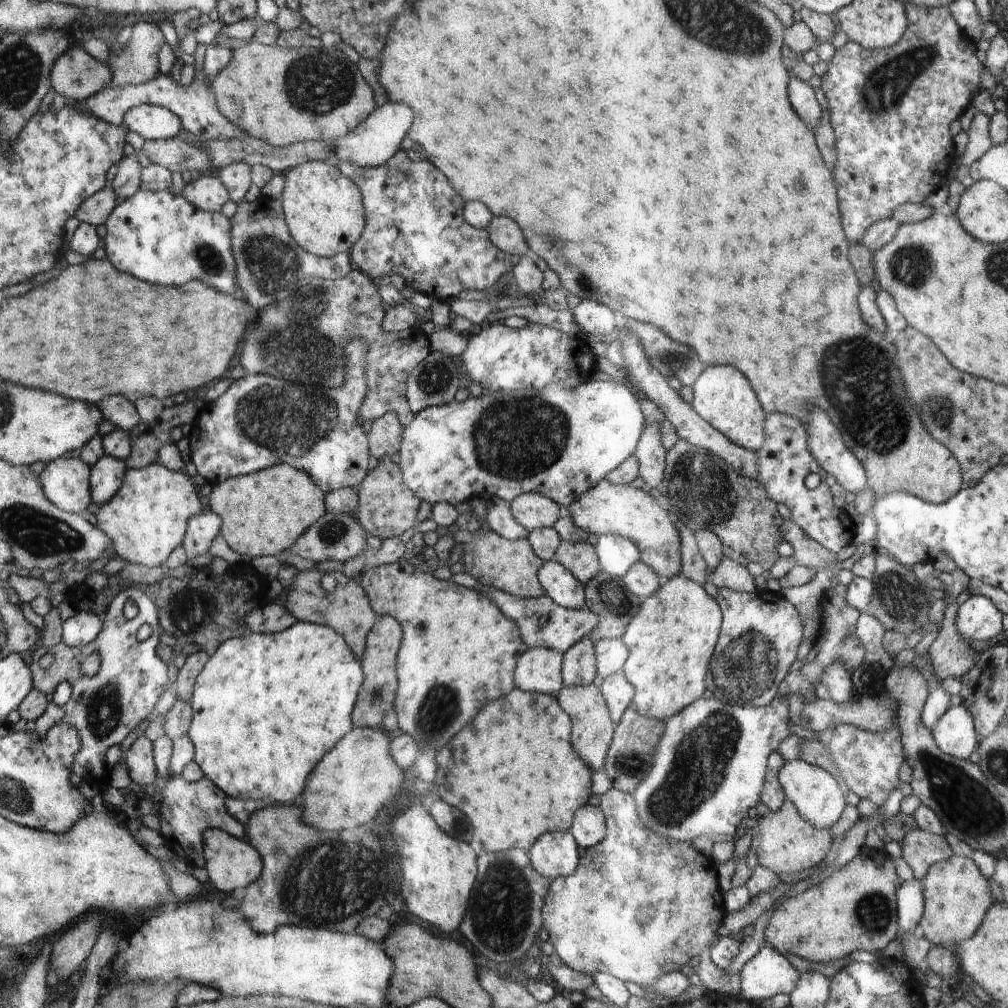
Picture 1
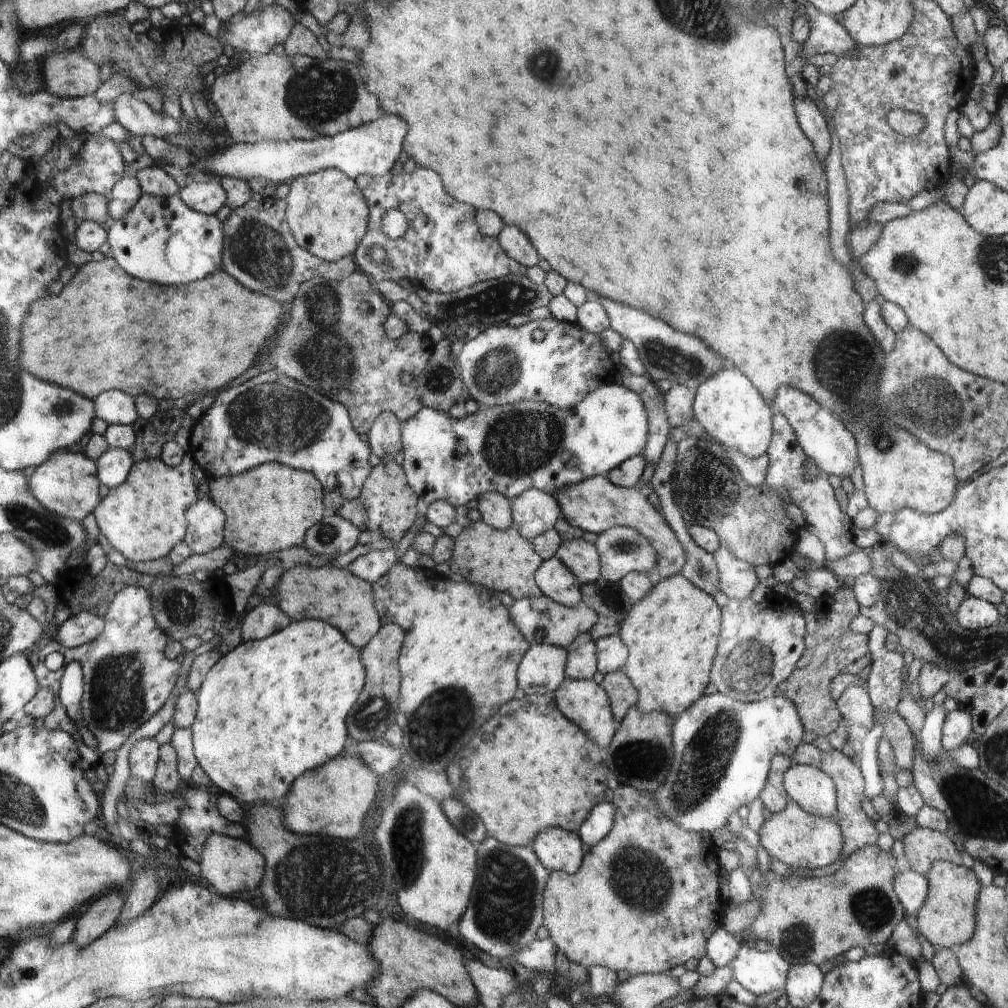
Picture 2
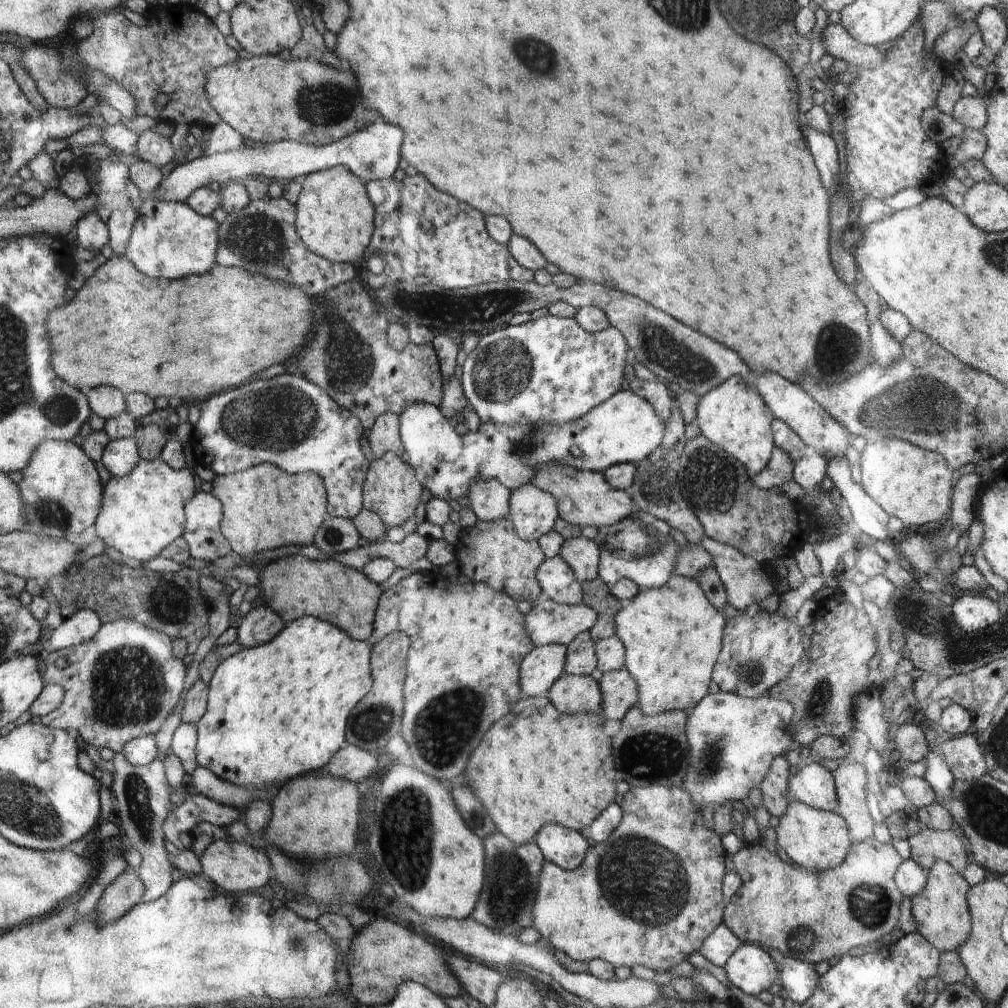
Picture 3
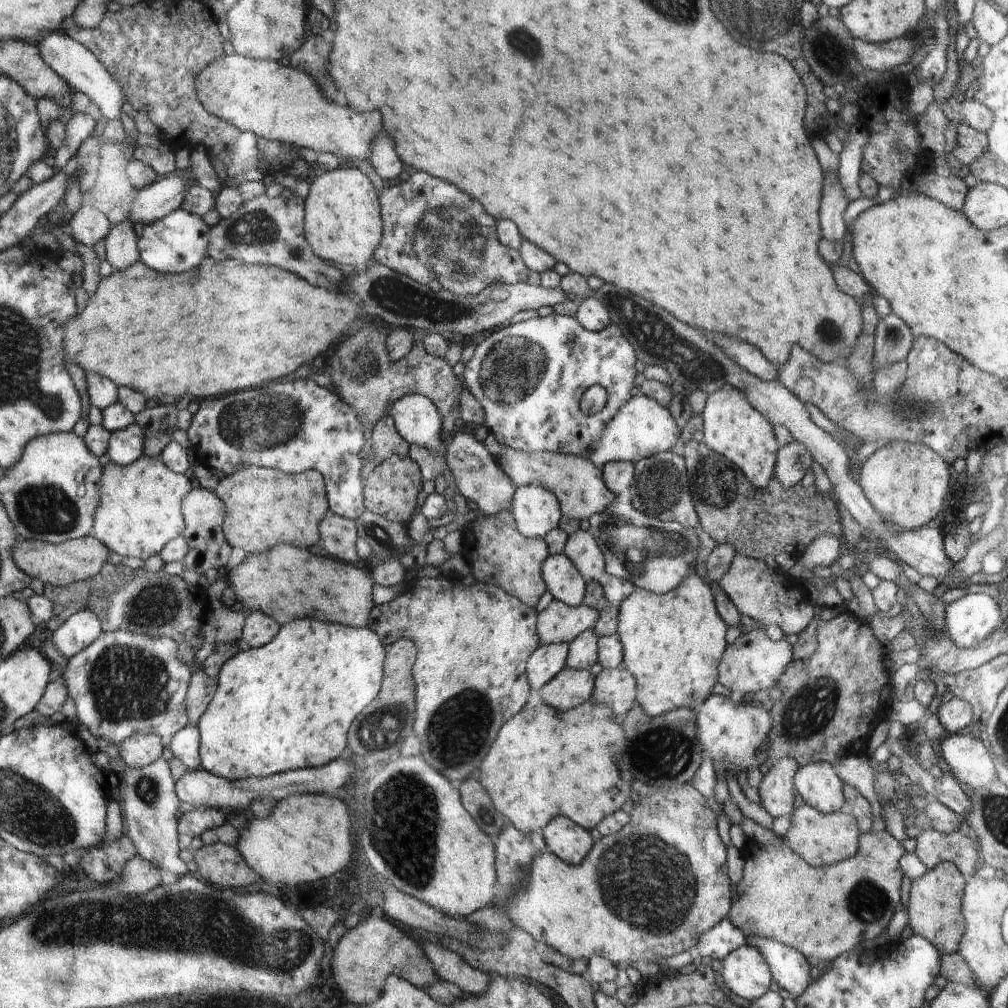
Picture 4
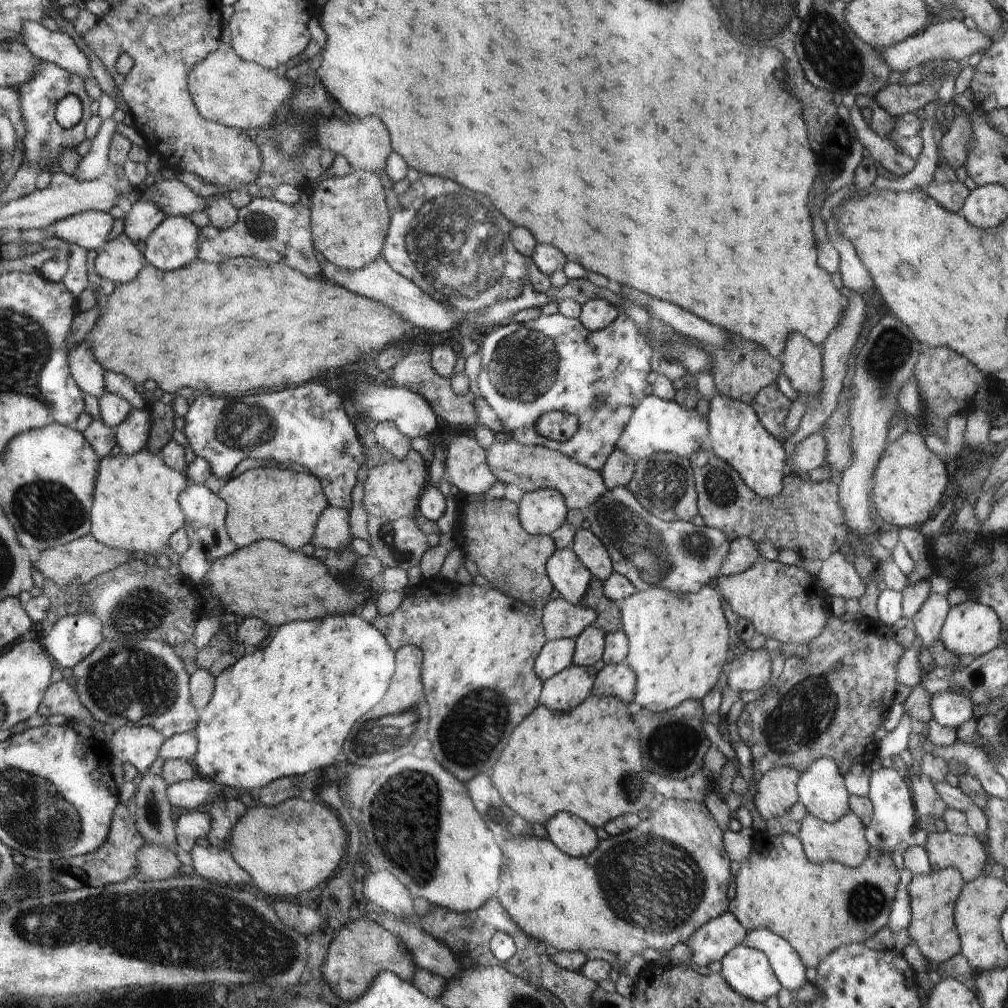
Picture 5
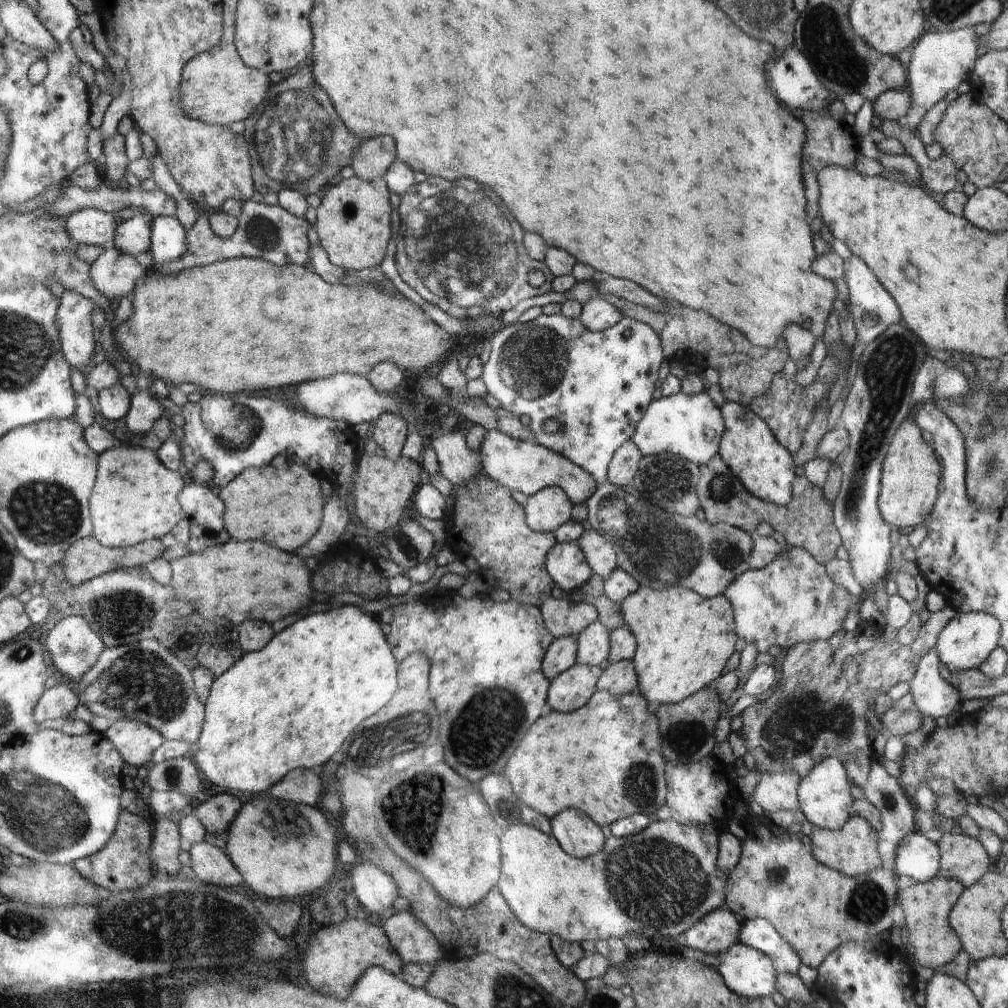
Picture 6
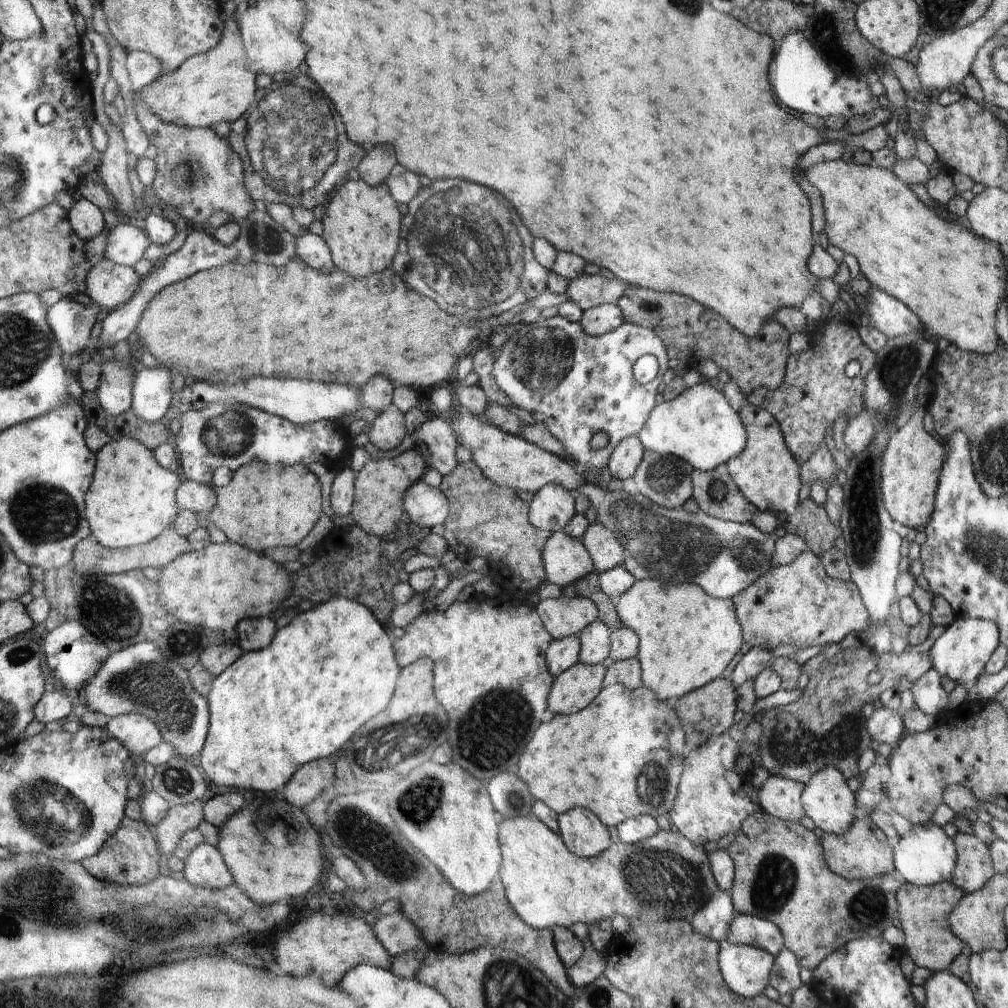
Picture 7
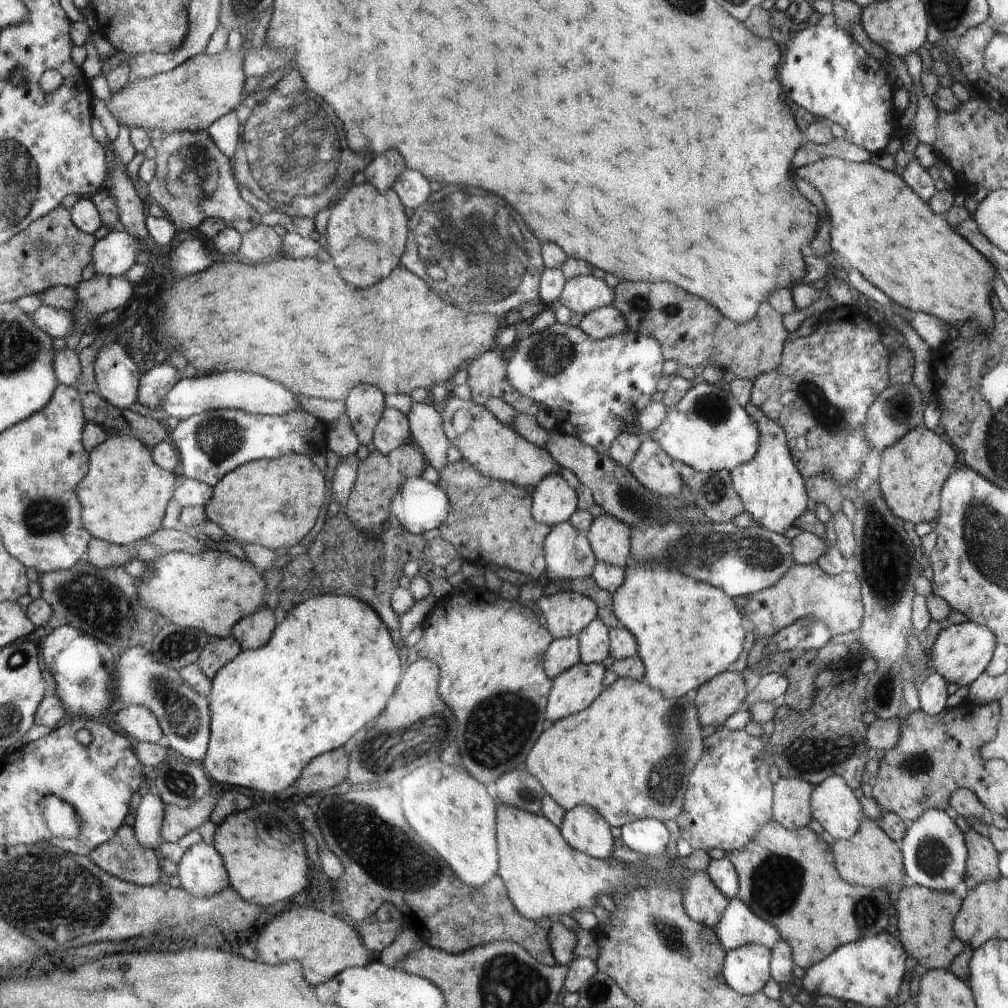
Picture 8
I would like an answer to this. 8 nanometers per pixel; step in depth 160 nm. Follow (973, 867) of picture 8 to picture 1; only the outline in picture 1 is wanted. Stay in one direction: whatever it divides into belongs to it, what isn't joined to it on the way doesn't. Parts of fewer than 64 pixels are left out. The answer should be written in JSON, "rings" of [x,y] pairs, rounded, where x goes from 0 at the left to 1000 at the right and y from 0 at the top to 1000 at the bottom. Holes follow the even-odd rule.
{"rings":[[[907,822],[900,826],[893,838],[895,850],[904,859],[908,871],[914,875],[925,857],[944,849],[944,843],[938,837],[937,829],[929,829],[915,822]]]}

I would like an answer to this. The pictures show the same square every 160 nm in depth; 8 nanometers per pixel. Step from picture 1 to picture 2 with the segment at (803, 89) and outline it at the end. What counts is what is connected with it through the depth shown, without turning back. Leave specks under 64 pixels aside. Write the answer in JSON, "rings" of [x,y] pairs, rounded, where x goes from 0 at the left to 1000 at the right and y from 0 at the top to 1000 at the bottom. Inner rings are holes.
{"rings":[[[790,97],[790,113],[794,113],[794,125],[798,125],[798,133],[810,141],[810,149],[813,149],[814,156],[819,156],[823,151],[824,137],[816,109],[805,97]]]}

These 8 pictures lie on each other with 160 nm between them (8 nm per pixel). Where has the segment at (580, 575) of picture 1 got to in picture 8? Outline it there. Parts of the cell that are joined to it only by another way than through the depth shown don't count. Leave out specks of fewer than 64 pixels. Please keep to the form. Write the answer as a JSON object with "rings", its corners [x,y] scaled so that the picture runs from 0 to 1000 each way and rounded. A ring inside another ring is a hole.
{"rings":[[[600,509],[589,514],[581,529],[593,557],[621,563],[625,552],[625,524]]]}

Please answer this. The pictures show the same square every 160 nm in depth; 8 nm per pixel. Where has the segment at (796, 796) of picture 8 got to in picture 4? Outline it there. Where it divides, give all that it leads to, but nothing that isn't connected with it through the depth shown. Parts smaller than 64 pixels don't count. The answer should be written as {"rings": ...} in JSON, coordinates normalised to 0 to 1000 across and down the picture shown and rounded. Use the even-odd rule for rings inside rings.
{"rings":[[[784,751],[775,752],[766,758],[753,779],[755,799],[758,804],[772,812],[788,804],[788,781],[786,774],[792,767],[792,758]]]}

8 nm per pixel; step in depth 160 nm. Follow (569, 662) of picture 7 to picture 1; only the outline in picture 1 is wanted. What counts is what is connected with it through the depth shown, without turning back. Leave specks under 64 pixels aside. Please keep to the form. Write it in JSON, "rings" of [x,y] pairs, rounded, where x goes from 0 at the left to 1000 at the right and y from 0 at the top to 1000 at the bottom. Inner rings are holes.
{"rings":[[[525,643],[516,650],[510,679],[519,686],[552,691],[560,682],[559,648],[545,643]]]}

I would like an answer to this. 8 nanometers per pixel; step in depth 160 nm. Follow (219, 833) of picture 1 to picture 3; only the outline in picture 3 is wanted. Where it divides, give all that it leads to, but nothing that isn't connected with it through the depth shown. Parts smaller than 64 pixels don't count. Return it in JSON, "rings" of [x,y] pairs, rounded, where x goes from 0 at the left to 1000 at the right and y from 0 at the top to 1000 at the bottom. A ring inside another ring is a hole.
{"rings":[[[210,834],[197,854],[201,863],[200,869],[209,871],[214,879],[218,879],[219,882],[225,883],[228,887],[248,886],[250,883],[256,883],[256,881],[266,877],[274,867],[269,852],[249,835],[242,837],[242,834]]]}

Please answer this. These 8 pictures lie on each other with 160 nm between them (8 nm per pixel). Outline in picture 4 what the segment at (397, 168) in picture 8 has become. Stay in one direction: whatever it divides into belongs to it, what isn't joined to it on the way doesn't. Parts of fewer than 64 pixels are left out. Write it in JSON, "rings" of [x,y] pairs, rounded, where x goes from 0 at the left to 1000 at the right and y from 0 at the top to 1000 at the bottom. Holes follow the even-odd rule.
{"rings":[[[228,54],[206,63],[196,77],[198,101],[208,113],[269,140],[309,147],[316,152],[327,151],[339,159],[351,160],[354,157],[365,159],[372,139],[379,133],[379,117],[375,111],[355,113],[345,105],[330,102],[317,93],[319,89],[315,89],[306,73],[278,65],[276,61]]]}

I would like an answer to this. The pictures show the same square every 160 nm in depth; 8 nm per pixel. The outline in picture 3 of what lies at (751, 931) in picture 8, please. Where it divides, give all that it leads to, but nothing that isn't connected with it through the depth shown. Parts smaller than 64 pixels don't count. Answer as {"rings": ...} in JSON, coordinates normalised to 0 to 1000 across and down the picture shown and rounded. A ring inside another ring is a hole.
{"rings":[[[778,950],[775,961],[775,979],[780,981],[783,990],[792,996],[800,994],[813,976],[813,967],[808,962],[809,956],[793,950]]]}

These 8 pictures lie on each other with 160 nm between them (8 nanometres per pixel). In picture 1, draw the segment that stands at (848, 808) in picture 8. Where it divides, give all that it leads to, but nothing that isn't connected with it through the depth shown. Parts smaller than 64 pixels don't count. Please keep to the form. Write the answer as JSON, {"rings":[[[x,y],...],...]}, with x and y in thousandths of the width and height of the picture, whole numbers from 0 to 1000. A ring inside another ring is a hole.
{"rings":[[[794,752],[780,755],[773,764],[773,775],[780,785],[781,794],[789,797],[797,813],[806,816],[811,822],[823,822],[839,800],[837,786],[833,784],[831,774],[815,761],[801,757]]]}

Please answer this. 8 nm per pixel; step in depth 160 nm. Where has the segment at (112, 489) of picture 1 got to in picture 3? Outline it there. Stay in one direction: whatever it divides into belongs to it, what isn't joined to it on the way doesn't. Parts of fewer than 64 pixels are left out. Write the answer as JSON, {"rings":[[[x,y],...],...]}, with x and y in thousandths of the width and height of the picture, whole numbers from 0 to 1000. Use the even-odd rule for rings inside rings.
{"rings":[[[133,434],[110,437],[103,445],[100,457],[111,473],[125,473],[139,456],[137,439]]]}

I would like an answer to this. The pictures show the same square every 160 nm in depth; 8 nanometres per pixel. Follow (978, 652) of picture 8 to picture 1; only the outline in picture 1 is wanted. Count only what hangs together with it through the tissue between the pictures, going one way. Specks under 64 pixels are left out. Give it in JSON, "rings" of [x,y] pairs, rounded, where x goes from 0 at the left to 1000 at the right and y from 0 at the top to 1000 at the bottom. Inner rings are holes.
{"rings":[[[957,590],[951,596],[951,602],[948,608],[948,621],[950,627],[959,635],[964,638],[966,635],[983,635],[984,632],[990,631],[994,627],[994,608],[974,590]]]}

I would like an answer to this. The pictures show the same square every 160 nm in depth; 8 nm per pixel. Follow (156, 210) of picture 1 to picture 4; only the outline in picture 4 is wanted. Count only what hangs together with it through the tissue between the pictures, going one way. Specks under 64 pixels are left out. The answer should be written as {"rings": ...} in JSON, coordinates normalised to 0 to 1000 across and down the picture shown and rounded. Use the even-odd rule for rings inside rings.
{"rings":[[[175,207],[161,218],[154,218],[146,222],[141,234],[136,238],[138,258],[153,268],[167,270],[167,272],[187,270],[198,264],[207,242],[208,225],[202,221],[201,215],[188,212],[183,207]]]}

